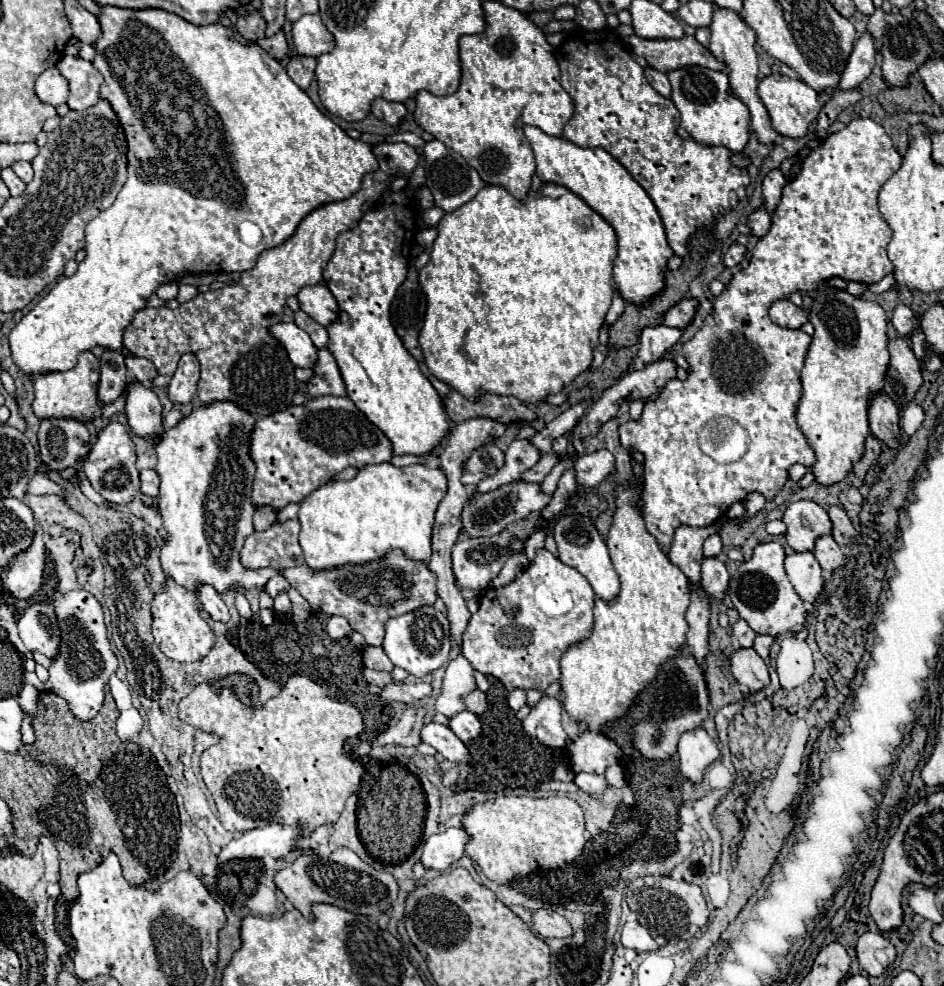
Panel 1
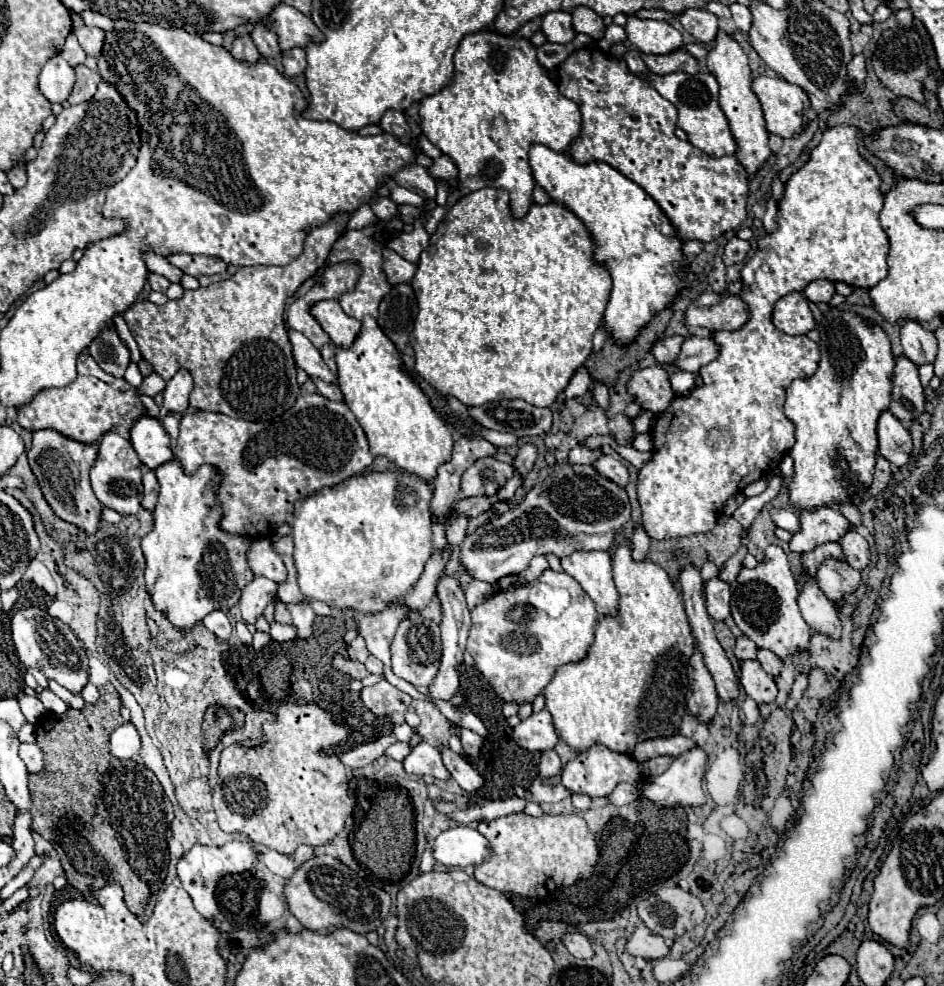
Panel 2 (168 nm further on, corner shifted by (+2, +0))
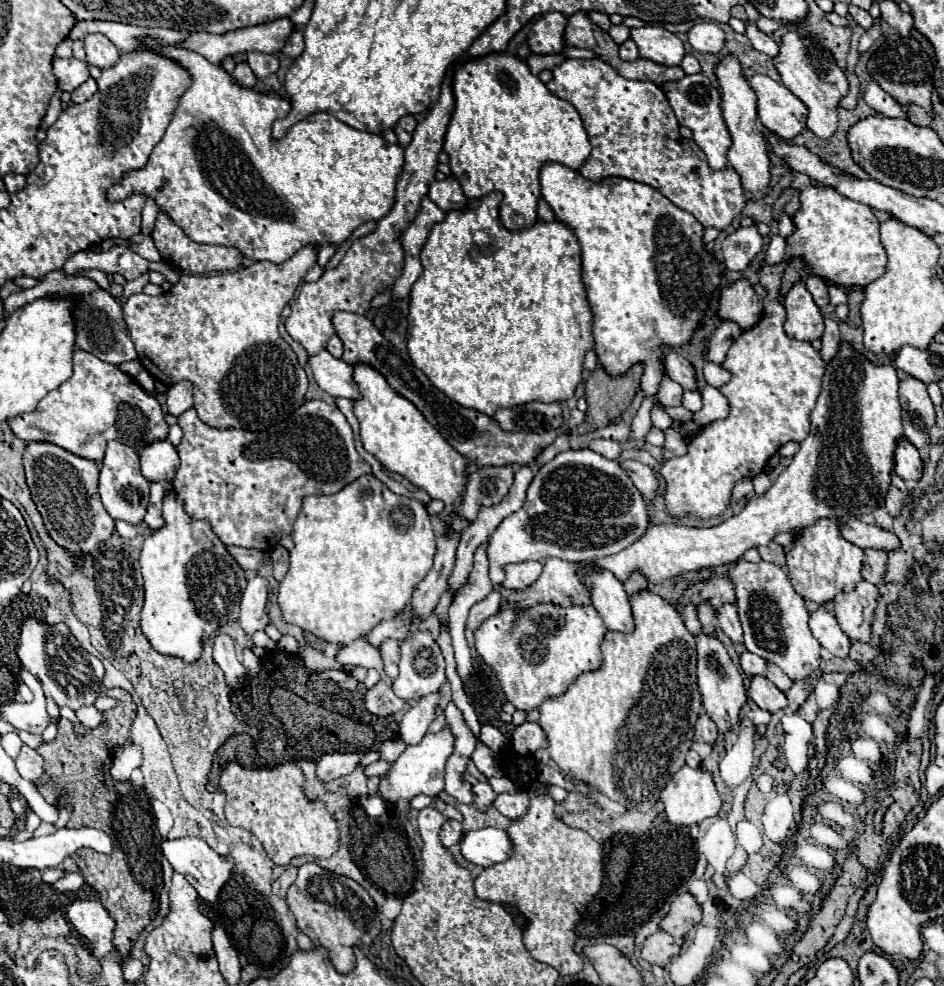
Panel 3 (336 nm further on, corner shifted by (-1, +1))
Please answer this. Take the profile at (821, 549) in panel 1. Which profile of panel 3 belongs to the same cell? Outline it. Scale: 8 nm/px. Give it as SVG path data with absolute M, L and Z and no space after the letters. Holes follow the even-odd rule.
M859 581L849 593L837 593L833 597L833 611L841 629L853 641L869 641L873 609L877 605L879 591L867 581Z

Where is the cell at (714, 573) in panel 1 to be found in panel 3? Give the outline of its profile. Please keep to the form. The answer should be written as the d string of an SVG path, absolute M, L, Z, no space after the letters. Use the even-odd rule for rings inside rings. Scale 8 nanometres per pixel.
M721 603L717 607L717 621L719 621L719 627L725 631L725 635L733 643L743 643L741 623L739 623L739 617L737 617L737 607L733 603Z

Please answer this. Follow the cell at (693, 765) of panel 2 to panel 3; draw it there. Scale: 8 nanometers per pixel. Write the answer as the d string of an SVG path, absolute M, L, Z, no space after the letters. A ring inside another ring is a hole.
M683 765L677 773L673 773L669 777L669 781L661 789L661 795L659 797L661 797L663 805L665 805L667 819L673 825L693 825L693 823L701 823L703 819L717 815L719 809L721 809L721 799L717 795L713 777L703 767L693 769L689 765Z

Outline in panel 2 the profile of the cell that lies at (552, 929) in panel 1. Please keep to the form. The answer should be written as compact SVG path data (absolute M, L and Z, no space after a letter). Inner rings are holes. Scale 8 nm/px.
M566 934L566 936L562 936L562 942L568 948L568 952L576 958L592 958L594 956L592 944L584 934Z

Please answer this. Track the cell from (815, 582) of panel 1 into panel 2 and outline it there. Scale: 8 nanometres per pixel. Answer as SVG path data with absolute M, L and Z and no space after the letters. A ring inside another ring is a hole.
M804 586L798 596L798 606L802 618L808 622L808 626L814 632L820 632L834 640L840 638L842 624L838 618L838 610L818 586Z

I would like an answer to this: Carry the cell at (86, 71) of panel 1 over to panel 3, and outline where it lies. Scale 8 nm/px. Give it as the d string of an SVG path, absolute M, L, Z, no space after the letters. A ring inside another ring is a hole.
M89 77L81 87L77 87L77 89L71 93L71 101L73 101L73 103L83 103L83 101L87 101L95 91L97 91L97 83L95 83L95 79Z

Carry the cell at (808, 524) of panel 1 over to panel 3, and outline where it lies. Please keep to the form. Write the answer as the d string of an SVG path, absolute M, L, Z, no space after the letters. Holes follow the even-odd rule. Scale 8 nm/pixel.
M839 519L839 531L849 543L861 549L873 547L873 549L891 551L899 547L899 539L891 531L863 523L861 519Z

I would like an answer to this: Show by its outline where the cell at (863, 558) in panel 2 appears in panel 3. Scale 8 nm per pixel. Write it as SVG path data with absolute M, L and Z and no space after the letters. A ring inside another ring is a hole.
M863 549L865 559L863 559L863 569L861 575L863 579L867 579L869 583L881 583L883 581L883 573L885 573L885 561L887 561L887 553L879 551L879 549Z

